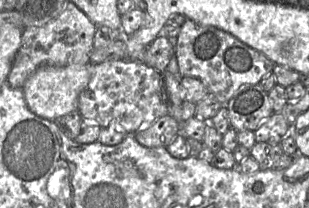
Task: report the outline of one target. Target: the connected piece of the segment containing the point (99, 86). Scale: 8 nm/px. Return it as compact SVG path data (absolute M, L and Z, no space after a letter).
M108 60L90 65L90 81L78 99L77 112L82 119L92 121L101 128L132 134L168 115L163 73L138 60Z

